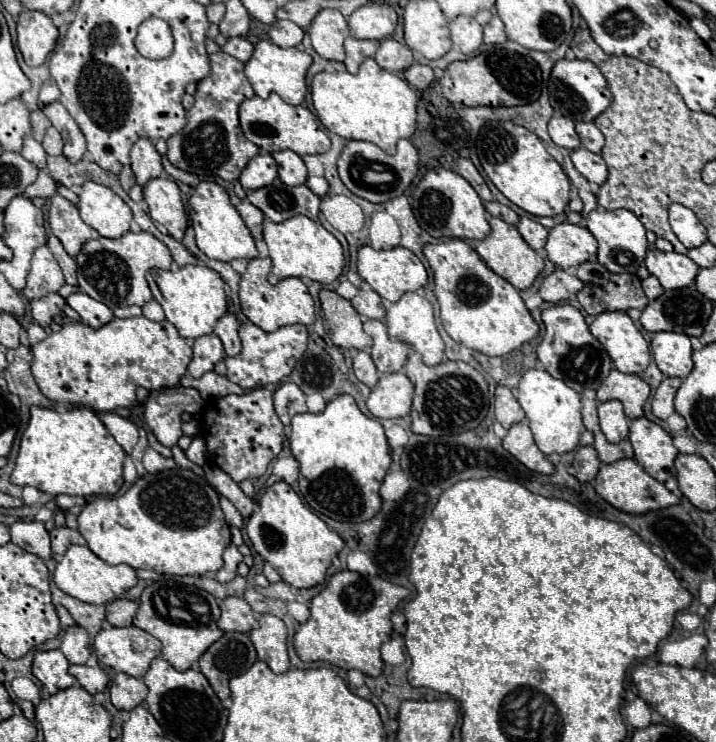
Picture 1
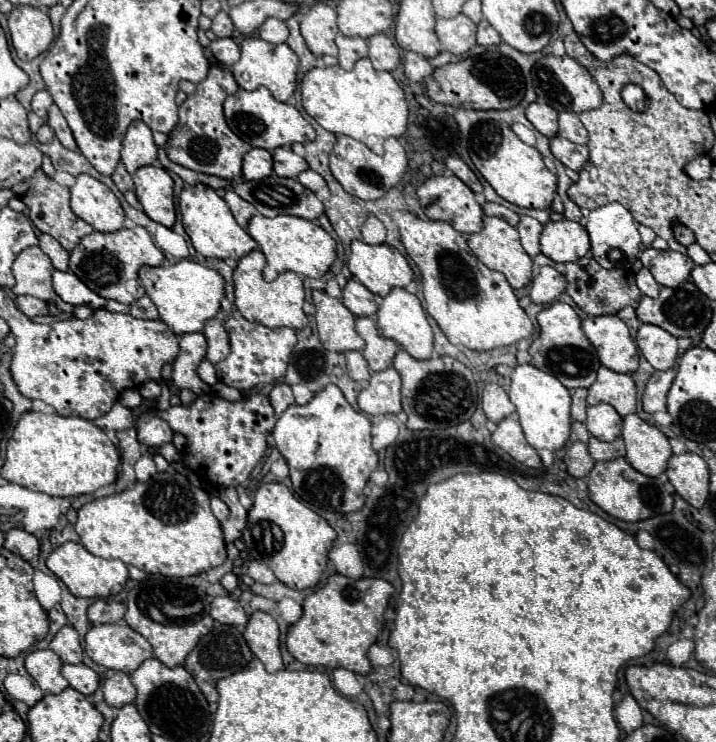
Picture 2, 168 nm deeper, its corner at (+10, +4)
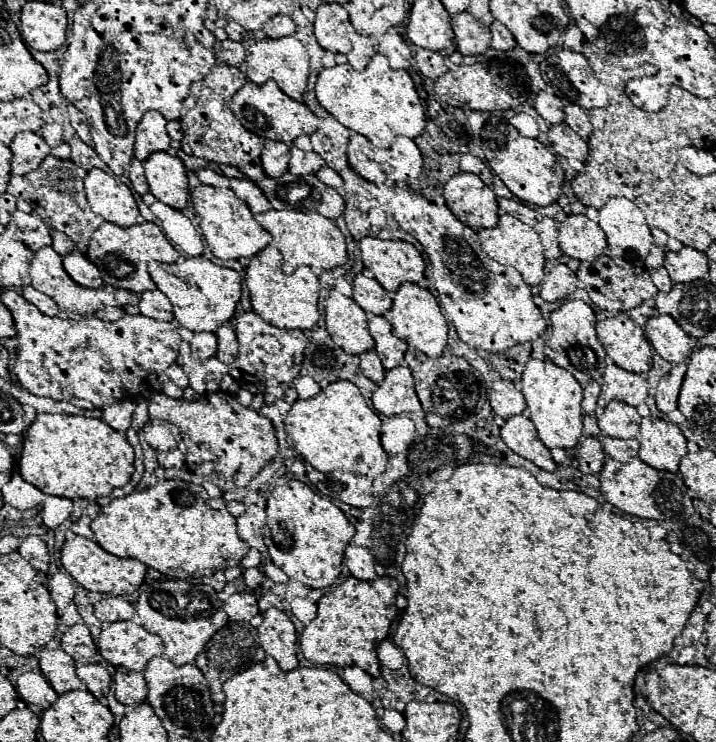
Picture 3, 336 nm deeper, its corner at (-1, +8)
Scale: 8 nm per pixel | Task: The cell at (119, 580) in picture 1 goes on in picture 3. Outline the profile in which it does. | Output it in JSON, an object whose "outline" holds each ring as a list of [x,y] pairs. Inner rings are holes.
{"outline":[[[69,533],[63,549],[61,549],[61,563],[67,575],[85,587],[87,591],[99,591],[111,595],[123,595],[135,592],[144,582],[147,567],[139,559],[123,559],[117,555],[107,553],[97,541],[85,539],[81,535]]]}

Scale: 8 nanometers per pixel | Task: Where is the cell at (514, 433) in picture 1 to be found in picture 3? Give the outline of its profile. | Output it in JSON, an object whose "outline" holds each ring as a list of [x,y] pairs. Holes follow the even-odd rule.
{"outline":[[[517,413],[507,419],[507,423],[501,427],[499,437],[521,457],[531,459],[537,467],[545,471],[555,471],[555,461],[551,457],[551,451],[543,445],[543,441],[537,437],[531,421]]]}

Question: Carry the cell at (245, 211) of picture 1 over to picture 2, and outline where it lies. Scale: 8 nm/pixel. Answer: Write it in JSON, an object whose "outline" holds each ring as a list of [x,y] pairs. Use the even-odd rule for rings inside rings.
{"outline":[[[226,191],[226,193],[224,193],[224,201],[226,201],[228,207],[232,209],[234,219],[238,221],[240,227],[246,227],[248,221],[250,221],[250,217],[256,213],[256,209],[254,209],[248,201],[244,201],[240,195],[236,195],[234,191]]]}

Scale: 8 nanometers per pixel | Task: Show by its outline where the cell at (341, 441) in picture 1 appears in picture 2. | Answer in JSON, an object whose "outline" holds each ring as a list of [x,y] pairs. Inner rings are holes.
{"outline":[[[336,385],[318,391],[306,405],[290,405],[272,431],[274,443],[290,467],[296,495],[314,509],[352,513],[364,506],[364,487],[378,465],[372,449],[372,423],[354,411]]]}

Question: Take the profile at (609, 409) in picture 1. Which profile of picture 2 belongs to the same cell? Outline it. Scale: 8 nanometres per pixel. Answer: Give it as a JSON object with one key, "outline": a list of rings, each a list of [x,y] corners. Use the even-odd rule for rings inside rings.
{"outline":[[[608,403],[588,407],[586,429],[600,441],[614,441],[622,433],[622,417]]]}

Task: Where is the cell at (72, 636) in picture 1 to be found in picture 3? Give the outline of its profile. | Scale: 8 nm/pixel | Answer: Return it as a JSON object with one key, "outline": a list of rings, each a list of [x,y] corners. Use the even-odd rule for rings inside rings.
{"outline":[[[83,623],[67,627],[65,635],[61,637],[61,649],[77,663],[91,663],[95,661],[95,653],[97,653],[97,645]]]}

